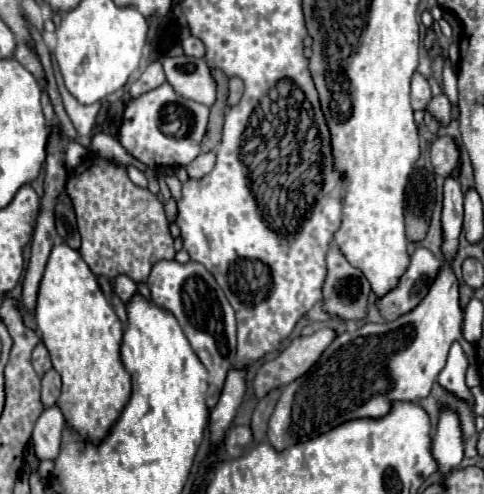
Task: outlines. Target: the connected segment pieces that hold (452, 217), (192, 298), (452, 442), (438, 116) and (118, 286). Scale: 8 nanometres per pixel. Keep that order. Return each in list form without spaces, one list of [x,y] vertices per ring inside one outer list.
[[[445,179],[445,197],[443,197],[443,253],[451,259],[457,253],[457,237],[463,227],[463,191],[457,179]]]
[[[175,259],[157,261],[151,269],[147,285],[151,289],[151,299],[159,307],[169,309],[177,317],[193,351],[197,353],[201,363],[207,367],[207,371],[209,371],[207,407],[213,409],[215,403],[219,401],[227,371],[235,363],[237,329],[235,329],[233,307],[229,305],[227,297],[223,295],[223,289],[217,285],[215,277],[201,263],[195,263],[195,261],[187,261],[187,263],[179,263]]]
[[[443,411],[439,427],[433,435],[433,455],[439,463],[439,471],[447,475],[463,459],[463,439],[459,419],[451,411]]]
[[[437,95],[429,101],[427,111],[435,117],[435,121],[439,125],[449,125],[451,123],[451,103],[447,99],[447,95]]]
[[[117,275],[115,277],[115,293],[121,297],[123,303],[127,303],[131,299],[131,295],[137,293],[137,285],[127,275]]]

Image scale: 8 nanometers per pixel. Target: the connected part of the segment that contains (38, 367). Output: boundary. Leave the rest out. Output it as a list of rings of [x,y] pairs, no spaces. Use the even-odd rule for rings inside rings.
[[[39,343],[39,345],[35,347],[35,351],[33,351],[33,367],[35,367],[35,371],[39,373],[39,377],[41,377],[45,371],[51,369],[51,359],[49,359],[49,353],[47,353],[47,349],[45,349],[43,343]]]

